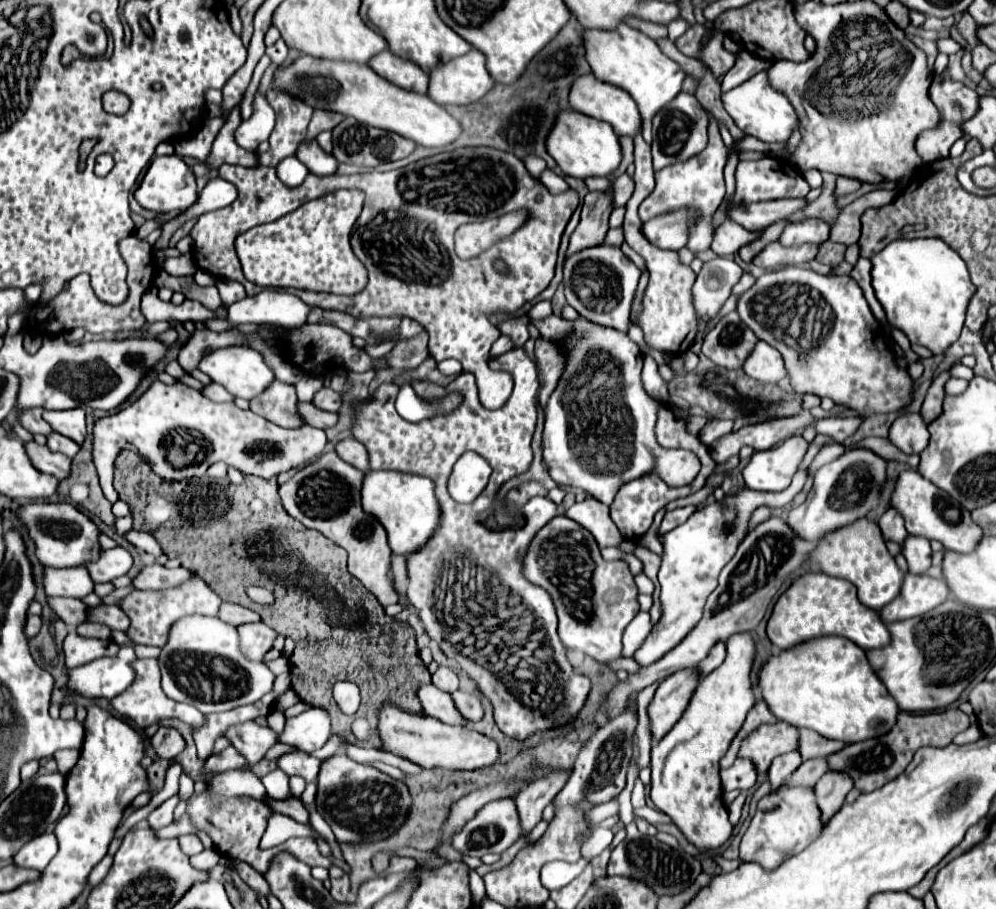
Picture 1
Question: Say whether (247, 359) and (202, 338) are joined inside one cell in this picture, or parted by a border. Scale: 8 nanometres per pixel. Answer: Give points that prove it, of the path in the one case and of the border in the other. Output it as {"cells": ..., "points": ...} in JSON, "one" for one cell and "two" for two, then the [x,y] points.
{"cells":"two","points":[[198,368],[199,361],[201,361],[203,355],[215,349],[233,345],[245,345]]}

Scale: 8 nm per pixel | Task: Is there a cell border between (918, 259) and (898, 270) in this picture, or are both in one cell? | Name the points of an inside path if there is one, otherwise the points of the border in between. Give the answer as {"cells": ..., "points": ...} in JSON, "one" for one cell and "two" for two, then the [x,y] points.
{"cells":"one","points":[[908,265]]}

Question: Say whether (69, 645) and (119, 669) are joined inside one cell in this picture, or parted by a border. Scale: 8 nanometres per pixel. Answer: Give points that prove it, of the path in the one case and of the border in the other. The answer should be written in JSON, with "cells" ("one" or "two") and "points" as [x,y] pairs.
{"cells":"two","points":[[68,668],[85,665],[85,663],[91,663],[91,661],[101,657],[115,657],[119,652],[120,646],[117,641],[111,640]]}

